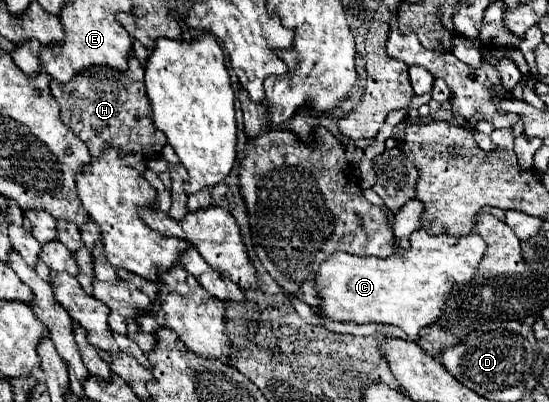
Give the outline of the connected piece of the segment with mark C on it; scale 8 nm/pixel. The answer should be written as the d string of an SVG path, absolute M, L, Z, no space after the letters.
M418 229L410 235L410 249L402 255L394 253L386 259L358 257L346 251L334 251L330 259L320 265L316 275L316 293L320 299L318 313L326 321L340 323L382 323L400 327L408 339L434 323L444 309L452 285L468 283L478 273L478 263L484 257L486 243L480 235L464 237L428 235Z

